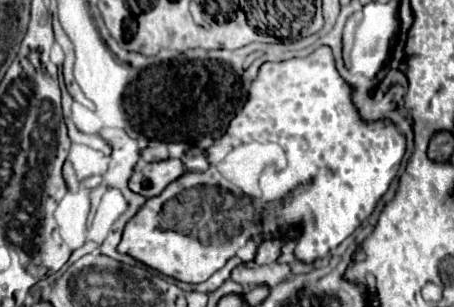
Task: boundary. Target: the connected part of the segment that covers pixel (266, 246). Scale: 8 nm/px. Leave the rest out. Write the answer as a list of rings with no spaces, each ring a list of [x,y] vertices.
[[[268,239],[268,241],[262,241],[258,251],[256,251],[256,263],[274,263],[280,255],[280,247],[282,247],[282,241],[278,239]]]

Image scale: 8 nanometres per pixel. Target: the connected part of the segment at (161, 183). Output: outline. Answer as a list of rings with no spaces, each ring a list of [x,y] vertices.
[[[178,159],[148,163],[144,169],[134,171],[134,175],[130,179],[130,189],[144,197],[154,197],[154,195],[162,193],[162,189],[168,183],[176,181],[182,173],[184,173],[184,167],[182,167],[182,161],[178,161]]]

